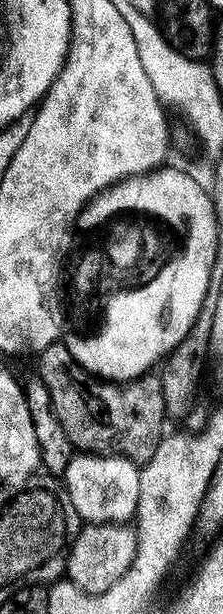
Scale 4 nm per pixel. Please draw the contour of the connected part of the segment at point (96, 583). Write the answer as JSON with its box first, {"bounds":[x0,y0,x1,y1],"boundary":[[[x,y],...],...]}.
{"bounds":[64,522,137,595],"boundary":[[[128,522],[85,523],[72,536],[64,556],[68,582],[75,584],[84,595],[107,593],[107,589],[111,589],[111,585],[131,569],[136,552],[137,532]]]}

